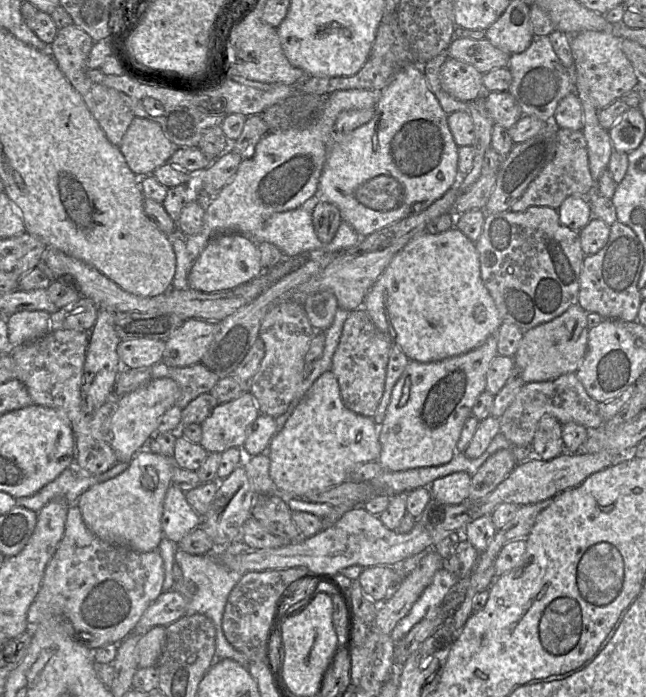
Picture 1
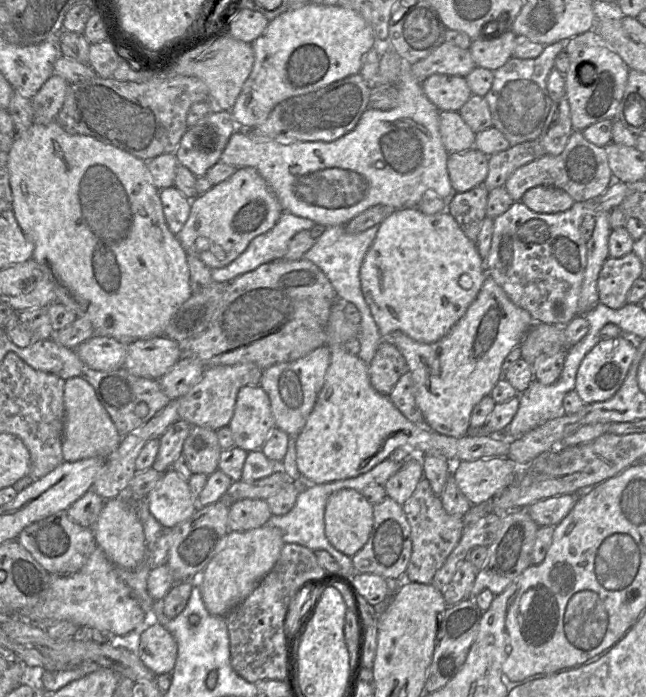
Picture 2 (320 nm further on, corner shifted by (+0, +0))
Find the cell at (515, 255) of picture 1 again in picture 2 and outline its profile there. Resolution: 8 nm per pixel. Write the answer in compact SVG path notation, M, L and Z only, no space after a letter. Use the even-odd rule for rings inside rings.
M615 180L602 195L587 201L574 202L574 204L571 206L570 209L564 212L550 213L550 214L537 213L530 210L524 203L520 201L514 202L506 212L493 219L494 228L492 234L492 243L489 255L485 259L487 276L491 277L504 290L509 299L516 306L528 311L534 322L565 326L573 318L579 315L578 300L580 296L581 286L584 279L584 271L587 262L587 245L586 245L587 241L583 238L580 232L580 225L584 217L587 215L592 215L595 217L600 212L610 212L613 208L619 206L621 202L628 196L629 193L630 191L626 183Z

